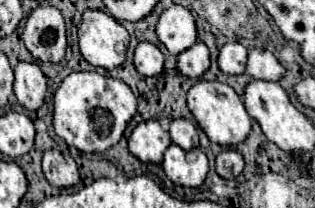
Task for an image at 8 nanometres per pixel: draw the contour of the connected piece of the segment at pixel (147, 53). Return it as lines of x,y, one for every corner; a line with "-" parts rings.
140,42
134,52
134,66
144,76
158,76
164,68
164,56
158,46
150,42

